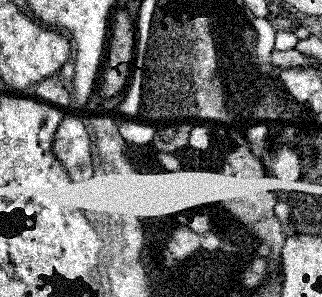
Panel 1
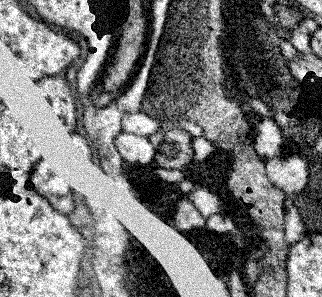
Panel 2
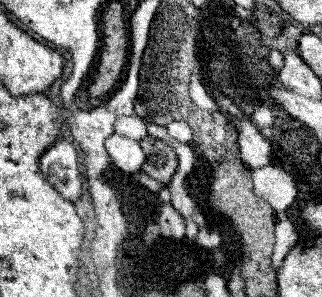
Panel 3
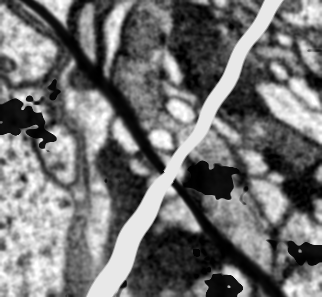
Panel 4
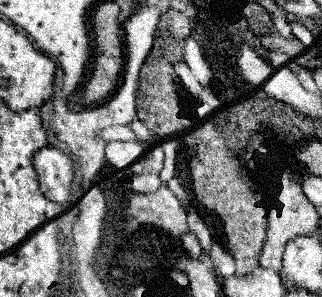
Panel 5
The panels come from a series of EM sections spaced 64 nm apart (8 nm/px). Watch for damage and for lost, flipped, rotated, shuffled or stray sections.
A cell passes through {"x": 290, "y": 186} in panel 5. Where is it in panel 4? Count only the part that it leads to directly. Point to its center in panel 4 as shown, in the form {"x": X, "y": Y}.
{"x": 300, "y": 237}

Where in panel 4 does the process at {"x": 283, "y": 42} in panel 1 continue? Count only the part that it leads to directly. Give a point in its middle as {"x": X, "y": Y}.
{"x": 308, "y": 92}

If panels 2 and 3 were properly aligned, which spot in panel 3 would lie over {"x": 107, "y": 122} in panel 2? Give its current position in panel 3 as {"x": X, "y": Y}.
{"x": 102, "y": 127}

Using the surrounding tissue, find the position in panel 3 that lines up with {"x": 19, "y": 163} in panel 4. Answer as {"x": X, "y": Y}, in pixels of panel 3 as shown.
{"x": 16, "y": 177}

